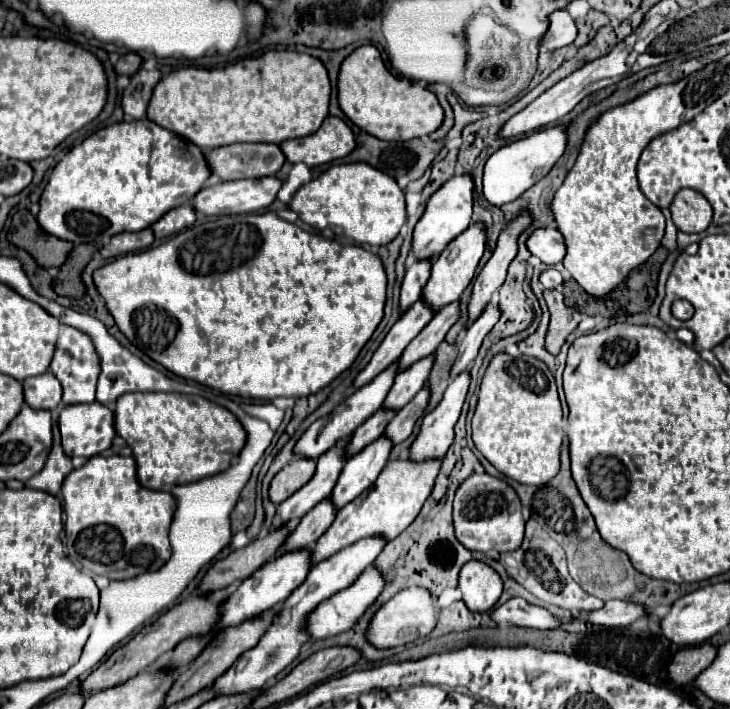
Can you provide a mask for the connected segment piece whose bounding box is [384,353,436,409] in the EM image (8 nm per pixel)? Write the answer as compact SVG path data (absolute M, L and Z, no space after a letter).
M432 353L428 357L422 357L418 363L412 363L406 371L400 371L400 375L396 375L396 379L394 379L394 385L392 385L384 405L402 409L426 385L430 371L434 367L434 361L436 361L436 355Z

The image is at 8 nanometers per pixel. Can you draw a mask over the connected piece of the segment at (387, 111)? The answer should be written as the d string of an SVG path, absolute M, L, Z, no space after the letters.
M362 45L344 59L338 77L338 101L346 117L376 139L404 141L430 135L444 121L436 95L410 79L392 75L374 45Z

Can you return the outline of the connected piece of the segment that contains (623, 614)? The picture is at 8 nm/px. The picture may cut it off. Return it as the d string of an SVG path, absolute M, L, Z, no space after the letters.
M608 601L602 609L596 611L580 611L580 615L594 625L604 627L624 627L644 617L644 611L640 605L628 603L628 601Z

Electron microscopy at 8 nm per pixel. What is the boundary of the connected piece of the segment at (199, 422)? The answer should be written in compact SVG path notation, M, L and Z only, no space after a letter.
M124 393L116 401L114 427L132 447L138 481L146 489L162 489L166 483L194 483L226 471L246 445L246 431L232 411L184 393Z

